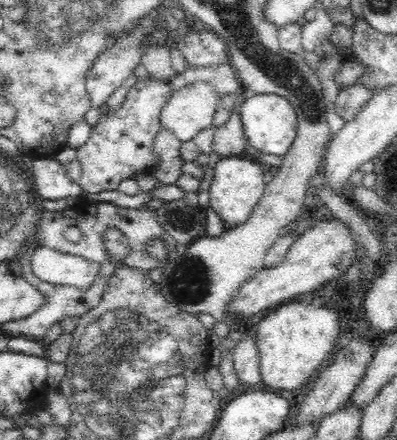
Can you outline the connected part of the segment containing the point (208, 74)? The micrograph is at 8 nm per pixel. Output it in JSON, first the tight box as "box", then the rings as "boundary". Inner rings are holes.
{"box":[170,64,242,99],"boundary":[[[230,64],[221,65],[221,67],[186,67],[185,73],[171,79],[170,86],[173,93],[177,90],[191,85],[193,82],[205,82],[206,85],[212,85],[216,89],[218,99],[224,96],[235,96],[237,99],[242,91],[241,79],[232,69]]]}

